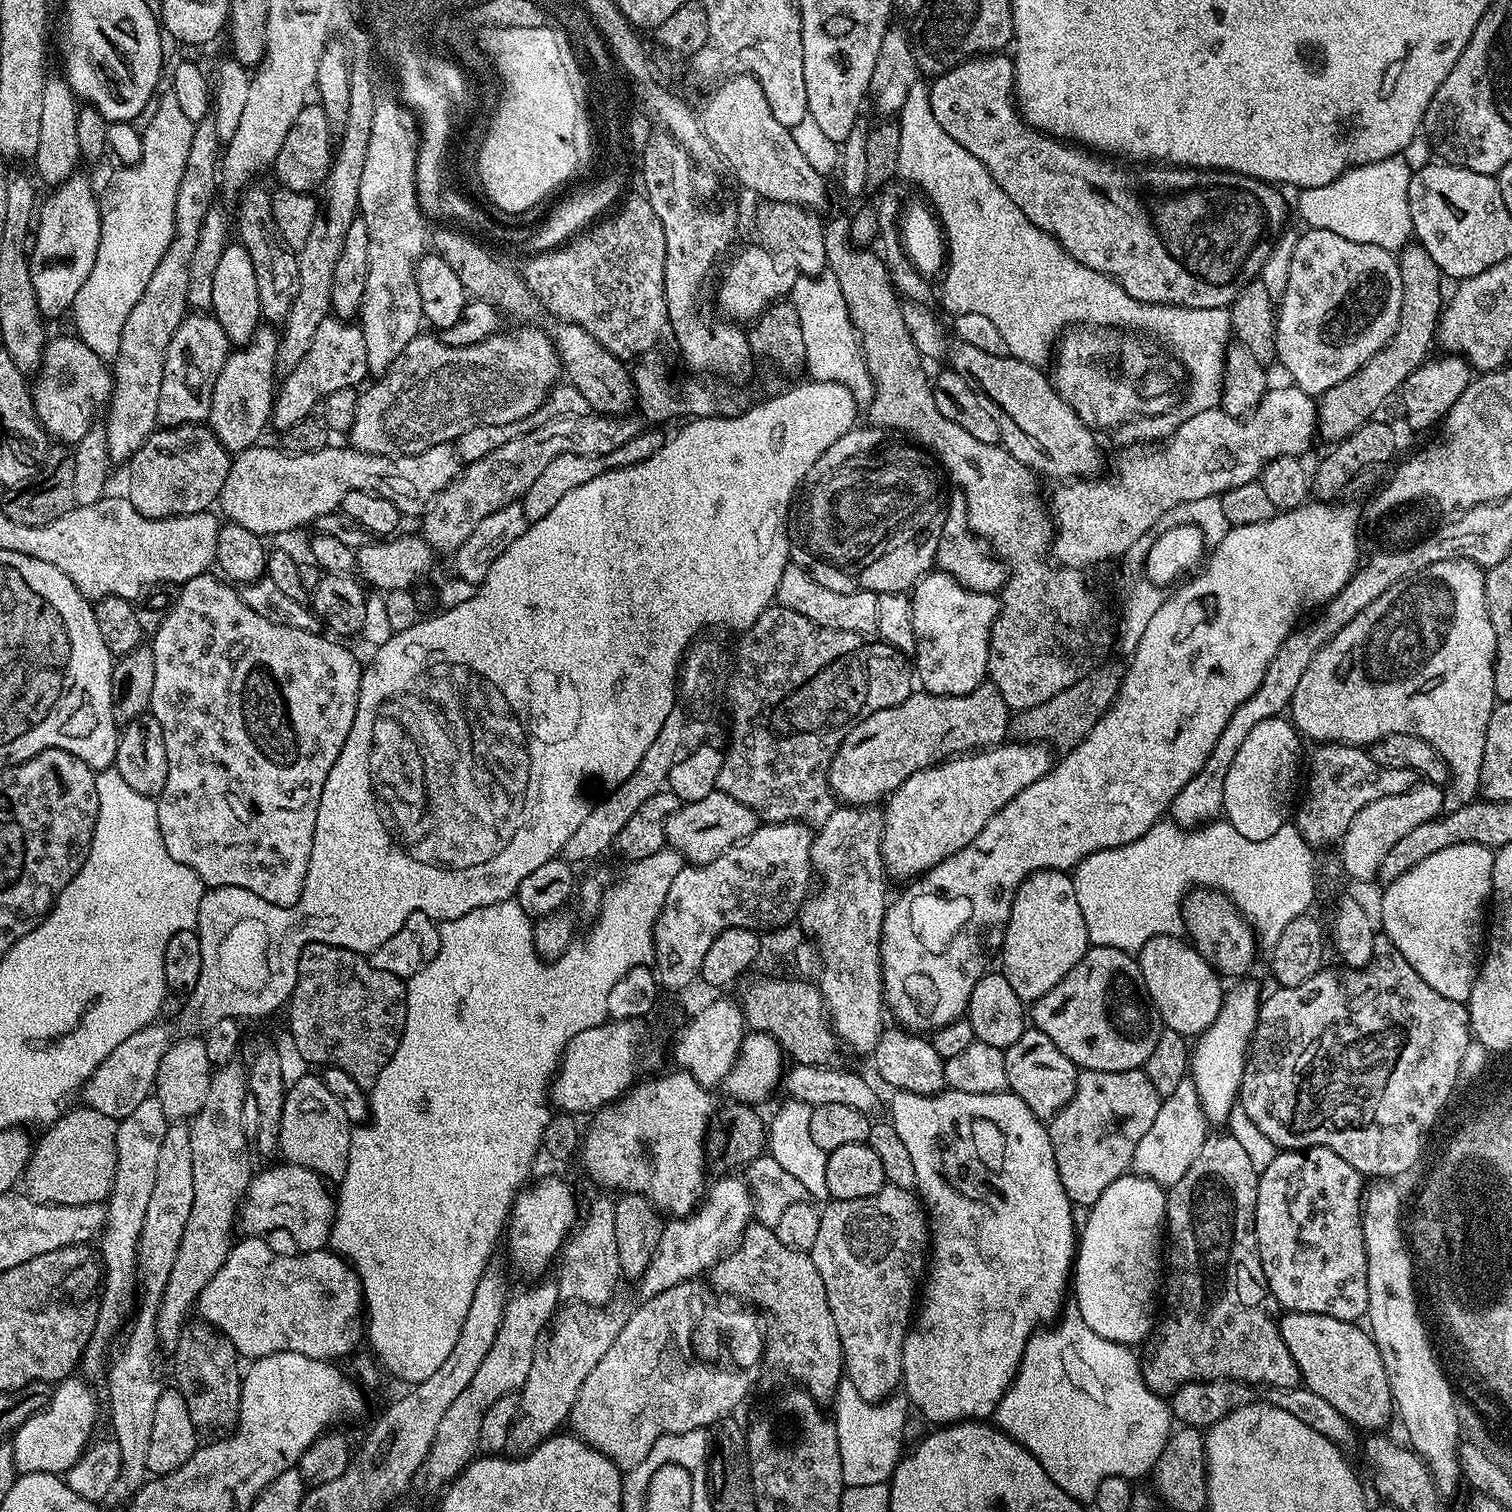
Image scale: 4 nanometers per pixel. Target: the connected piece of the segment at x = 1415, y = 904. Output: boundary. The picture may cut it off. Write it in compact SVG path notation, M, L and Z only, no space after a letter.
M1455 844L1446 850L1438 850L1434 854L1430 854L1422 862L1418 862L1406 874L1402 874L1390 885L1383 890L1384 897L1380 900L1380 920L1384 923L1382 932L1392 940L1394 946L1402 954L1402 958L1406 958L1406 962L1410 962L1410 966L1414 966L1414 970L1418 970L1418 974L1422 974L1422 982L1426 982L1426 986L1434 986L1434 990L1438 990L1438 994L1442 994L1442 998L1450 998L1454 1002L1464 1004L1470 998L1470 990L1472 984L1476 980L1478 971L1478 952L1476 956L1476 947L1482 944L1482 929L1486 924L1486 905L1489 903L1492 894L1492 857L1493 849L1488 848L1485 844Z

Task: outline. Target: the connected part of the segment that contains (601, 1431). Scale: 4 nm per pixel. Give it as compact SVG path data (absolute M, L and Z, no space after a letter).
M694 1279L687 1280L685 1283L679 1283L678 1286L672 1286L667 1290L660 1291L654 1296L643 1299L640 1306L636 1307L628 1315L626 1323L623 1324L622 1330L614 1338L614 1343L602 1354L593 1370L586 1374L586 1382L582 1382L582 1390L578 1390L578 1398L572 1407L570 1417L571 1431L580 1439L585 1440L592 1448L596 1448L606 1458L610 1458L621 1470L627 1470L638 1466L646 1454L658 1442L658 1438L663 1436L673 1436L689 1432L695 1428L707 1429L715 1425L720 1417L735 1413L736 1407L747 1398L750 1388L757 1380L758 1368L762 1365L763 1353L766 1347L766 1338L762 1331L762 1324L759 1324L759 1315L747 1303L740 1300L739 1297L721 1297L705 1281Z

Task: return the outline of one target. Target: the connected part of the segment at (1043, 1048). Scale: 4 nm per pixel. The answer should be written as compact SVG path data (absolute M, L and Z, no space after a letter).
M1035 1026L1025 1030L1022 1038L1006 1049L1004 1061L1008 1088L1015 1096L1022 1098L1026 1106L1030 1106L1035 1116L1055 1116L1076 1092L1076 1063L1066 1058L1066 1054L1062 1054L1062 1050L1058 1050L1058 1046L1054 1046L1054 1042L1050 1042L1050 1038L1046 1038L1046 1034L1042 1034Z

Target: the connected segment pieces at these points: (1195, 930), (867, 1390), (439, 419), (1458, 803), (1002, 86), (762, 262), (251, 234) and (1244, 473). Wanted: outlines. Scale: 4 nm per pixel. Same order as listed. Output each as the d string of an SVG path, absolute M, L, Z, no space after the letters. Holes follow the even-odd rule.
M1196 890L1185 899L1182 911L1184 932L1191 937L1190 943L1200 957L1212 965L1221 977L1243 977L1240 975L1256 960L1258 941L1252 925L1241 916L1236 905L1215 890Z
M891 1186L884 1187L870 1198L832 1200L824 1206L820 1212L818 1238L814 1238L810 1255L818 1274L822 1274L830 1314L834 1314L834 1326L838 1326L846 1378L864 1400L887 1400L902 1384L904 1338L914 1316L918 1281L926 1272L926 1257L930 1252L926 1212L915 1191Z
M521 327L521 332L516 332L513 336L503 336L503 334L488 336L474 346L446 346L435 335L421 334L415 336L406 346L406 350L402 350L402 354L398 354L398 358L388 367L388 371L375 382L372 382L376 384L369 383L363 389L365 392L361 391L357 395L353 426L346 433L347 439L352 439L349 440L351 447L360 452L368 452L372 456L413 456L419 452L425 452L427 448L455 442L459 436L476 424L509 424L515 420L525 420L530 414L534 414L534 410L538 410L544 405L544 401L548 399L548 393L557 387L559 380L556 379L562 376L560 356L553 347L552 340L545 333L543 336L542 333L535 332L532 328L534 327Z
M1449 558L1442 562L1434 562L1434 566L1426 566L1426 570L1418 570L1413 576L1403 576L1382 598L1374 598L1366 610L1362 610L1338 634L1334 634L1327 644L1323 644L1314 654L1310 666L1306 666L1306 674L1302 674L1302 679L1292 695L1290 705L1290 719L1296 725L1296 731L1301 737L1308 736L1315 742L1325 744L1354 744L1357 746L1371 746L1379 741L1385 740L1387 736L1420 736L1438 754L1442 754L1448 759L1448 774L1450 786L1444 788L1444 812L1462 810L1462 806L1473 803L1477 799L1480 791L1480 771L1482 770L1482 754L1486 746L1486 726L1490 722L1490 714L1496 707L1496 687L1494 686L1494 670L1496 669L1496 635L1494 626L1488 617L1488 599L1484 582L1486 572L1481 565L1475 564L1472 560L1463 558Z
M985 54L974 56L971 60L963 60L961 64L935 77L928 89L930 106L934 110L934 118L938 118L938 126L958 142L958 146L966 146L982 166L994 178L997 186L1003 190L1034 222L1034 226L1041 228L1046 234L1053 236L1074 259L1082 262L1090 270L1098 270L1106 274L1111 280L1117 280L1134 299L1141 300L1143 304L1179 304L1181 308L1228 308L1236 296L1252 281L1261 275L1261 268L1268 260L1268 255L1273 251L1272 239L1280 232L1284 219L1290 212L1290 204L1284 201L1283 191L1277 190L1273 185L1254 180L1250 176L1240 176L1237 172L1221 172L1219 170L1201 170L1198 168L1185 168L1183 166L1132 166L1127 168L1124 164L1115 164L1115 159L1104 154L1097 154L1083 146L1077 146L1071 142L1057 140L1040 131L1039 128L1027 124L1017 107L1014 89L1016 86L1016 65L1011 55L1008 54Z
M754 244L741 250L740 257L732 264L732 269L720 284L720 308L729 321L755 321L776 301L789 297L799 277L794 262L780 261L765 246Z
M249 186L238 197L240 209L236 220L240 223L239 243L244 245L250 262L254 262L254 278L258 278L258 302L260 315L269 325L280 326L288 319L290 306L298 290L298 270L300 261L297 253L287 248L276 233L272 214L272 192L269 189Z
M1287 387L1268 390L1250 414L1243 417L1244 428L1236 428L1236 440L1224 440L1224 444L1232 444L1232 452L1228 452L1228 456L1240 456L1240 480L1247 484L1253 483L1274 458L1303 457L1312 439L1317 439L1317 401L1298 387ZM1236 444L1240 444L1240 448L1236 448Z

